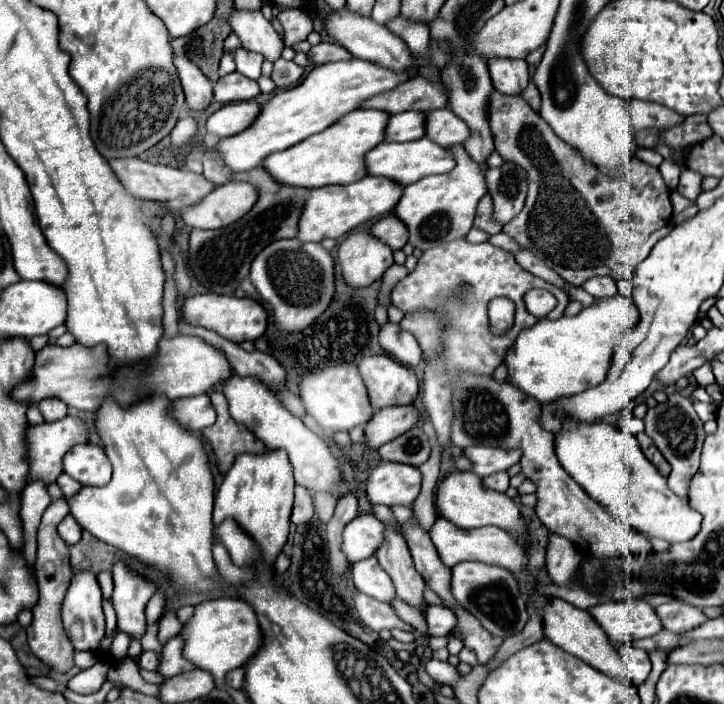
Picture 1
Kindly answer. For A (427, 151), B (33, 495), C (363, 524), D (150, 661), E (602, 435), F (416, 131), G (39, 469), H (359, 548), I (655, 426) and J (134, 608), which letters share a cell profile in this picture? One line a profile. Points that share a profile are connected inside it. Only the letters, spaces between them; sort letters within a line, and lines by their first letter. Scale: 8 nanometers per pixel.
A
B
C H
D
E
F
G
I
J

